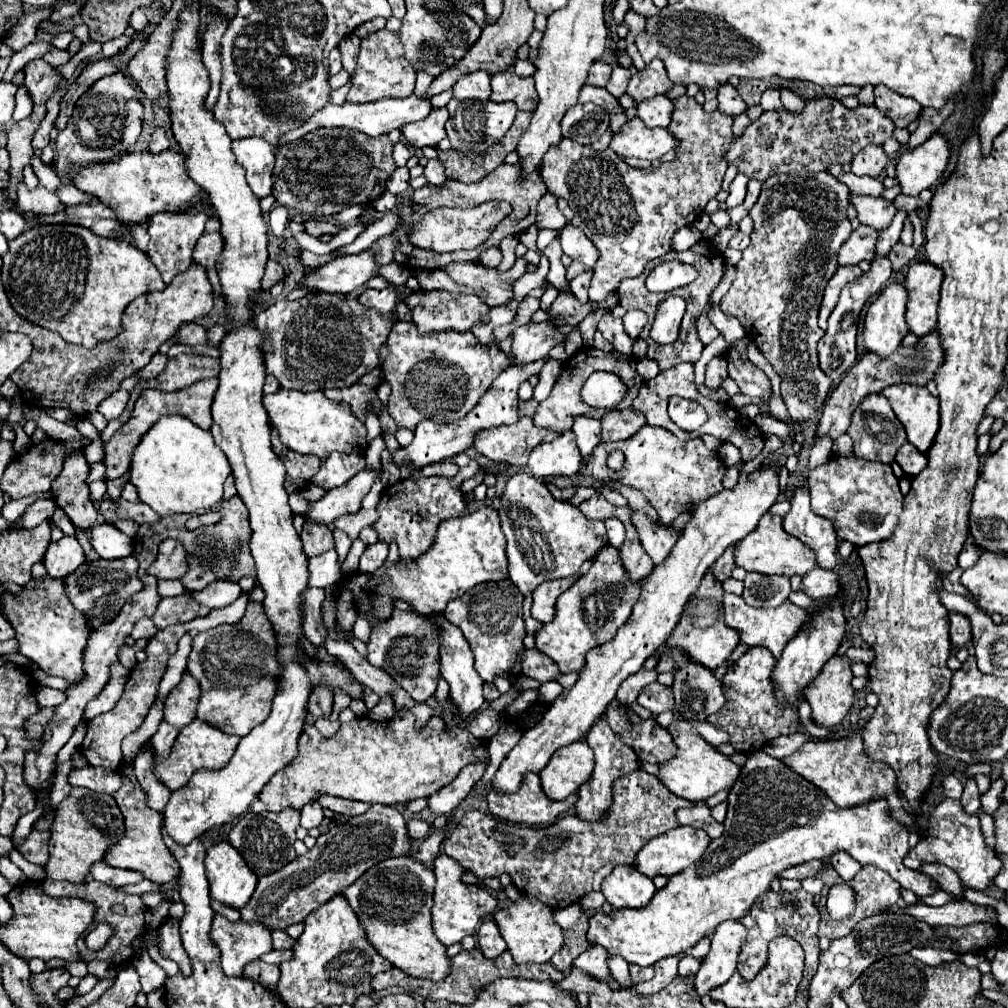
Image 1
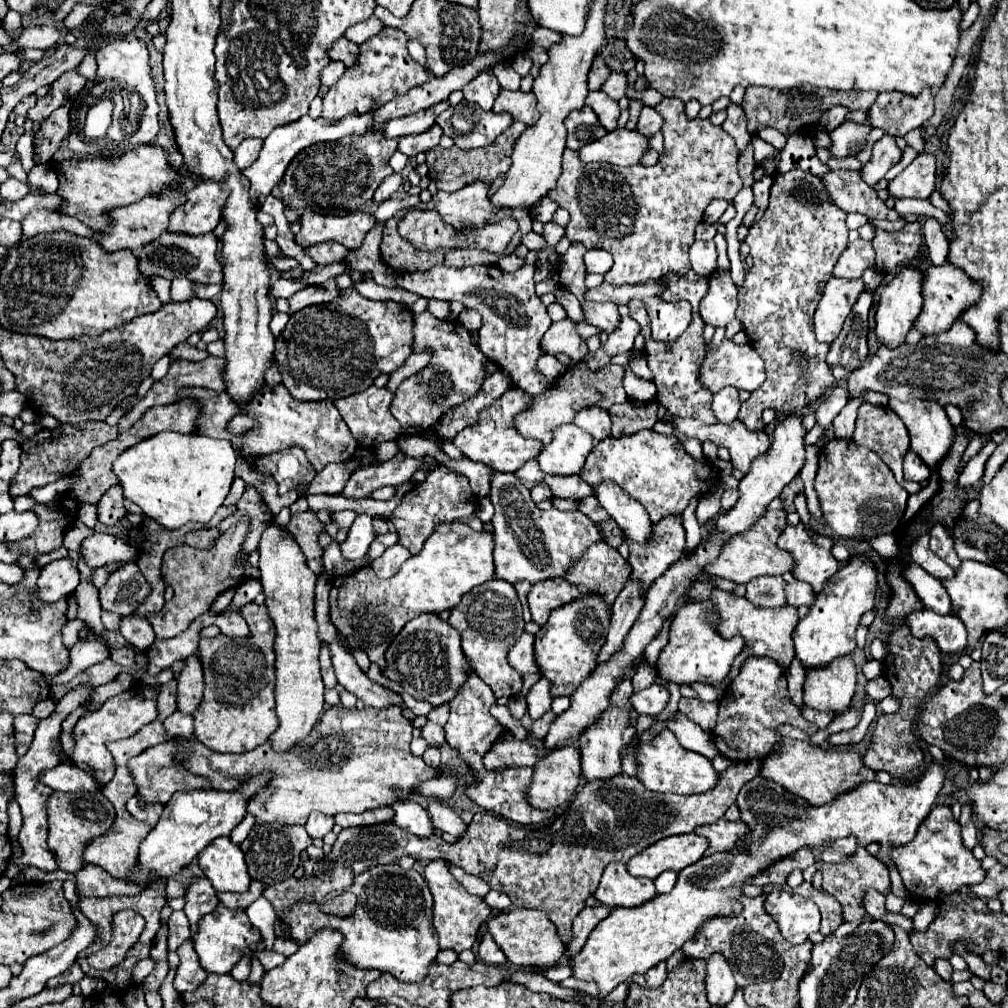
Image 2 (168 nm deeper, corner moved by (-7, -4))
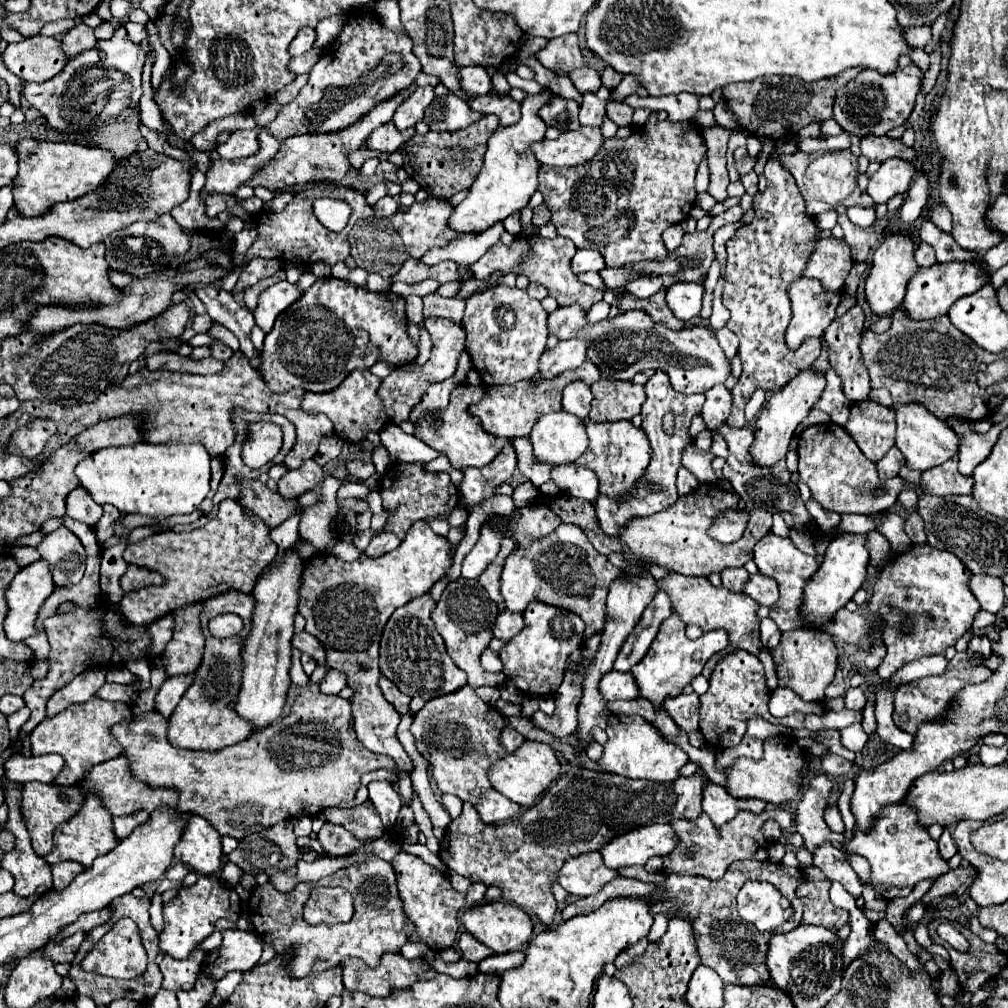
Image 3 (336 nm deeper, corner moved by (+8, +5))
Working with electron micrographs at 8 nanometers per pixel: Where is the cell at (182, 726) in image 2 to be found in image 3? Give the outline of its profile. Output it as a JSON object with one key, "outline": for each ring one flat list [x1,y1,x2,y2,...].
{"outline":[[192,675,186,677,168,677,164,681,164,685,160,687,158,695,156,695,156,711,162,717,170,717,180,701,180,697,184,695,184,691,188,689,188,685,192,683]]}

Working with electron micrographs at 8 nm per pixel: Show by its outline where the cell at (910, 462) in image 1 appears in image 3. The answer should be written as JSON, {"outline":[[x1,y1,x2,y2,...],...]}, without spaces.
{"outline":[[892,447,892,449,876,463,876,467,878,467,878,473,880,473,882,479,890,479,890,477,896,477,896,475,898,475,898,471,900,471,900,467,902,467,904,463,906,463,906,461,904,461,904,455,900,453,900,449,898,449,898,447]]}

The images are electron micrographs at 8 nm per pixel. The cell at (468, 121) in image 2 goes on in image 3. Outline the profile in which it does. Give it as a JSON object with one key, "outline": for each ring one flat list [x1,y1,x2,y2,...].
{"outline":[[448,93,446,97,436,97,432,105,428,105,424,121,434,131,458,131,476,123,480,117,482,113,472,111,462,97]]}

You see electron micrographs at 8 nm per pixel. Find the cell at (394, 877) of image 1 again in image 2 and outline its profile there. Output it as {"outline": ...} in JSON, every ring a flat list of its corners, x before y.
{"outline":[[387,864,387,866,373,866,371,870,365,870,363,874,355,876,353,884,349,886,349,892,357,894,357,908,349,920,339,920,335,916,327,916,319,910,317,902,297,902,291,906,291,910,281,918,289,930,291,938,297,946,305,944,311,934,331,928,339,930,343,934,343,944,339,946,339,958,355,968,369,968,369,970,379,970,379,972,389,972,401,982,419,982,423,974,427,974,427,966,435,960,439,946,435,938,435,928,431,926,431,892,427,890,427,884,423,882,423,876,417,870,403,870,397,864]]}

